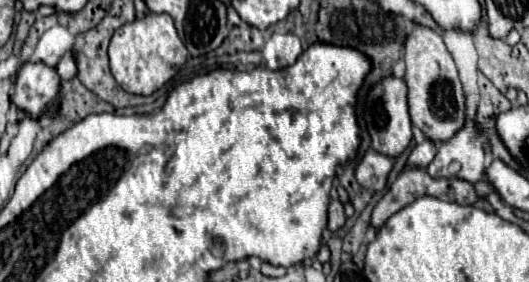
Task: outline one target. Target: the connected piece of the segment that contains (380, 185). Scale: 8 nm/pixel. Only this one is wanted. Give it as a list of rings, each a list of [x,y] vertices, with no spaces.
[[[369,150],[363,156],[361,164],[355,168],[355,176],[363,188],[377,192],[387,186],[387,176],[391,168],[393,168],[393,158],[379,154],[375,150]]]

